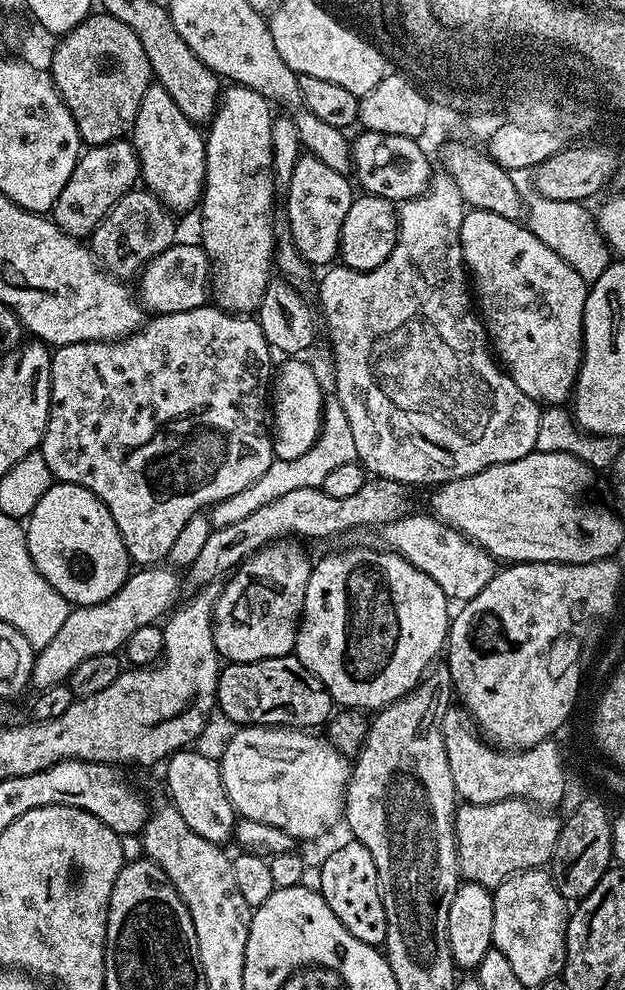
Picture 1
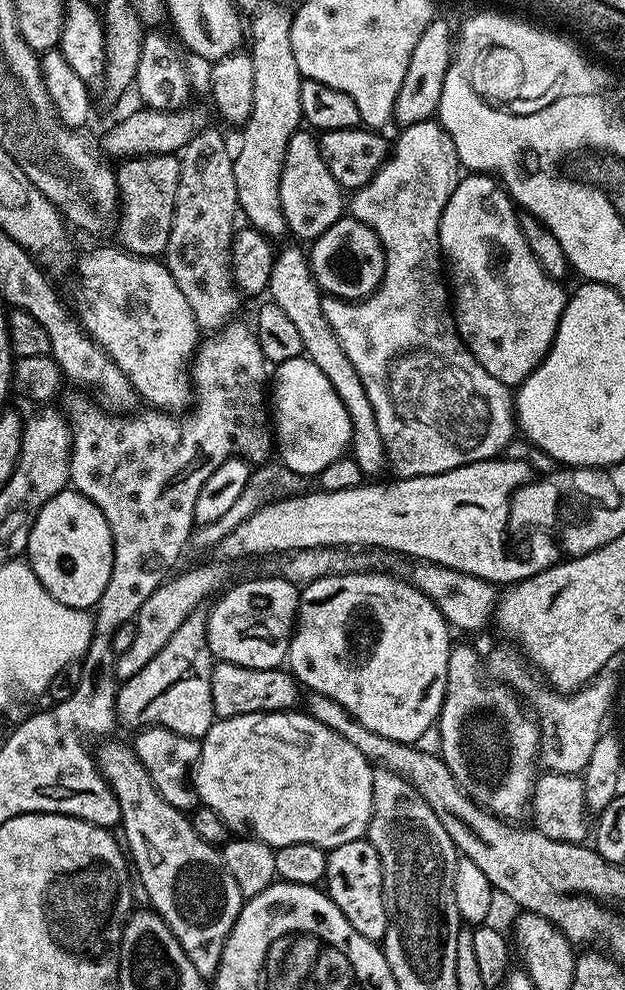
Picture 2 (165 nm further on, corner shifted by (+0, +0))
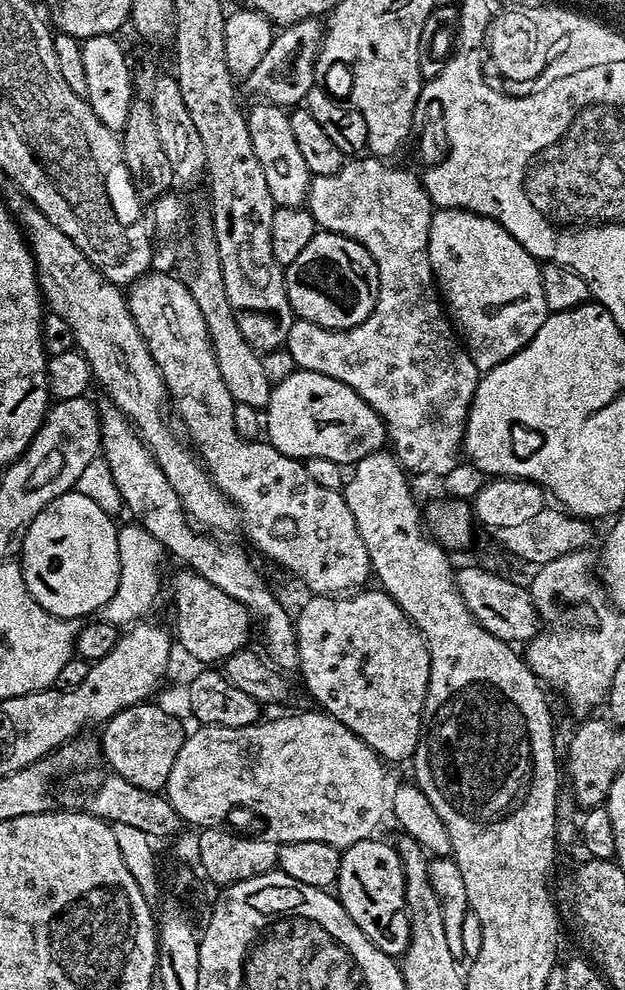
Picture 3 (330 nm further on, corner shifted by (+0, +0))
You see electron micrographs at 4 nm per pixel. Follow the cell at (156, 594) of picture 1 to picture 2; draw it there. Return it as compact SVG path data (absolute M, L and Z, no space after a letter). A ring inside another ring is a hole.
M497 458L495 460L479 460L478 462L470 462L466 466L458 466L454 470L446 470L442 474L434 474L433 476L406 476L397 479L397 484L376 484L380 482L365 482L360 484L354 490L334 490L333 492L322 492L313 490L305 496L296 496L300 494L290 494L286 500L278 500L274 504L269 502L261 503L254 514L250 514L250 518L246 518L238 526L234 526L234 530L230 530L230 534L226 534L221 538L220 543L216 545L215 555L220 556L219 559L224 562L233 562L239 556L270 556L274 552L284 552L280 554L291 554L301 552L307 548L355 548L357 550L383 550L393 554L399 554L404 558L415 558L420 562L429 564L441 564L447 568L453 568L459 572L465 572L471 576L477 576L483 580L490 581L491 584L497 586L511 586L518 583L520 580L530 578L534 574L538 574L542 570L551 568L553 564L561 559L562 551L559 543L555 539L548 537L549 533L544 530L536 530L528 537L528 545L520 552L520 557L507 556L504 551L508 548L508 534L510 535L510 527L508 525L508 511L510 510L512 493L516 488L520 488L523 484L530 480L530 467L526 462L512 461L505 458Z

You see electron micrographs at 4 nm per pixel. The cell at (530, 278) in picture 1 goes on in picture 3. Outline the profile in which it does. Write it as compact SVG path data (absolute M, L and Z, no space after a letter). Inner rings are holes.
M442 208L433 211L432 221L430 222L428 253L430 254L432 275L436 277L436 286L443 303L446 305L447 315L458 333L459 339L472 355L472 361L476 368L487 370L506 362L506 358L518 354L518 350L525 348L530 342L530 338L534 338L534 334L538 334L542 322L546 322L546 318L550 315L546 306L546 294L542 290L541 265L528 253L526 246L522 246L522 242L518 242L518 238L514 238L514 234L510 234L510 230L506 230L506 226L498 223L493 216L480 216L477 212L471 212L465 208Z

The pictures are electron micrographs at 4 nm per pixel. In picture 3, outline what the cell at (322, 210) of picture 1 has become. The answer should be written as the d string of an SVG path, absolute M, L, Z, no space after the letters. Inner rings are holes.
M256 102L247 111L247 129L250 132L251 145L265 171L266 186L277 207L298 208L307 201L308 188L312 184L312 171L306 166L298 142L294 142L294 133L290 130L290 115L276 104Z

